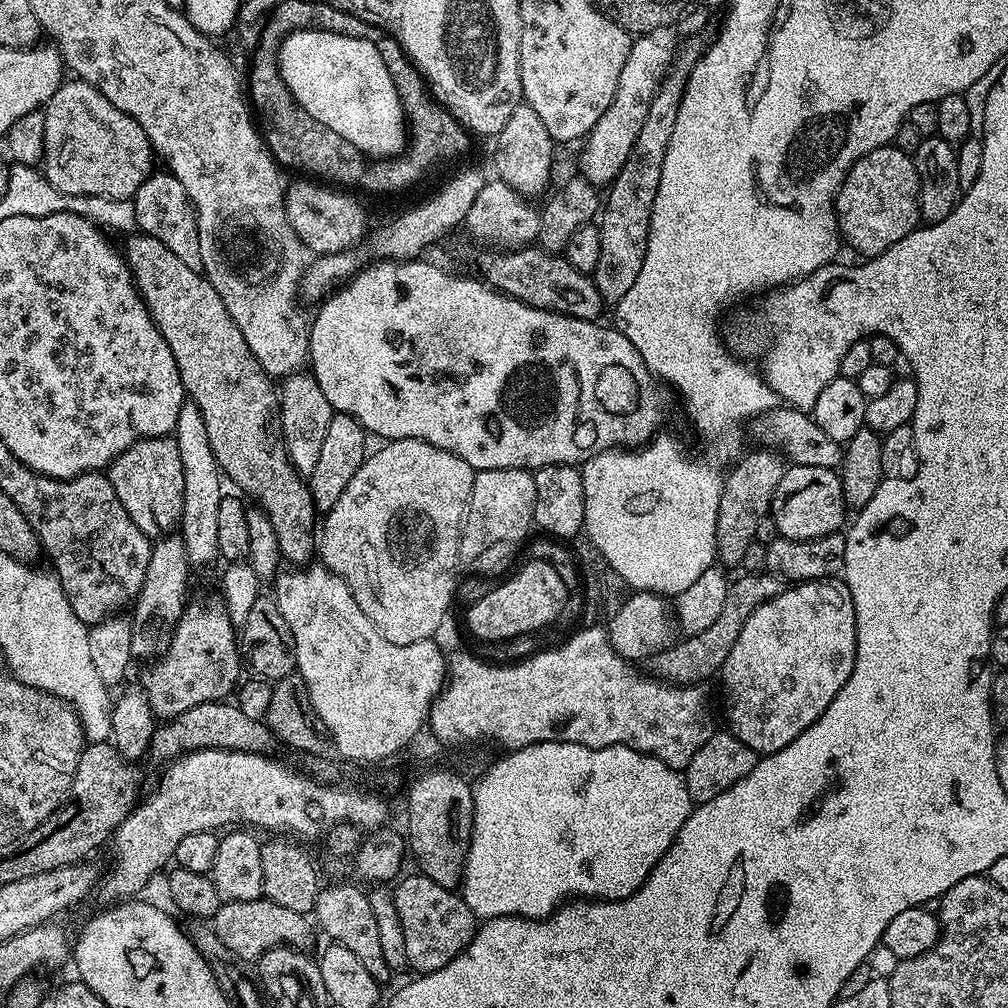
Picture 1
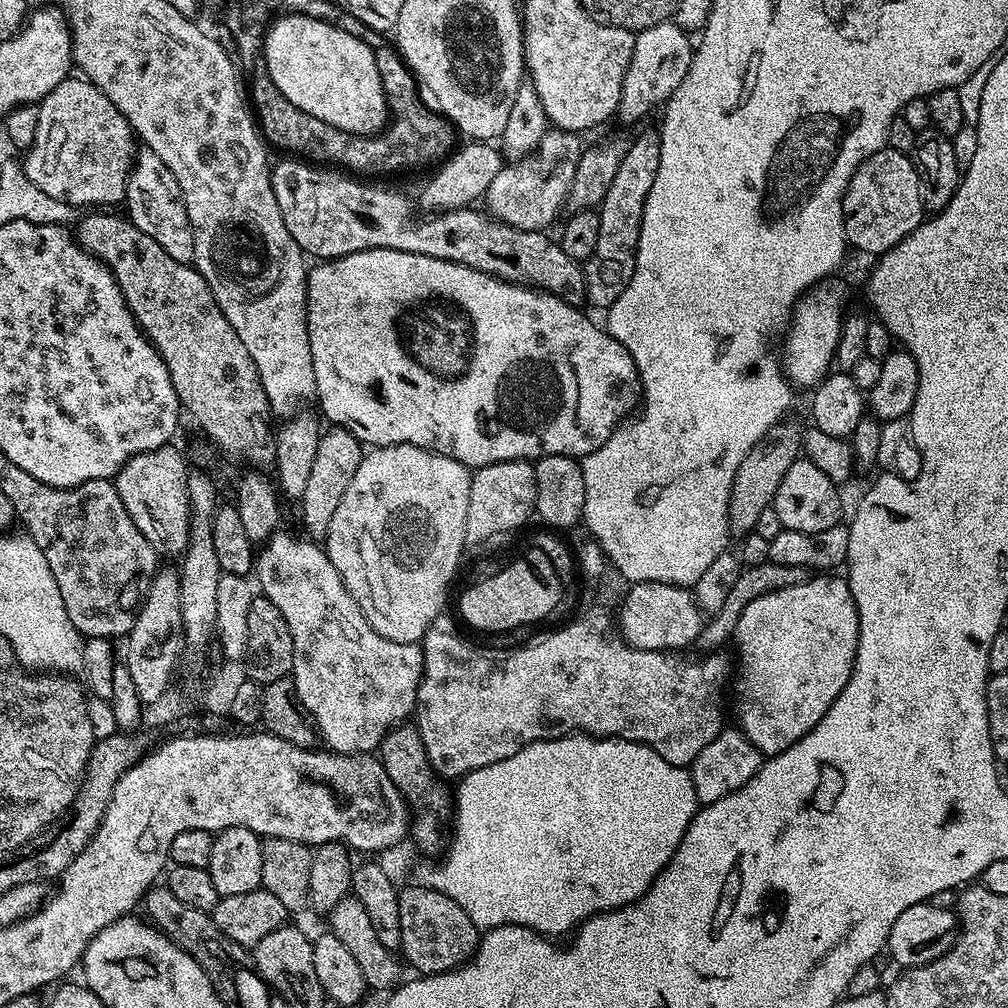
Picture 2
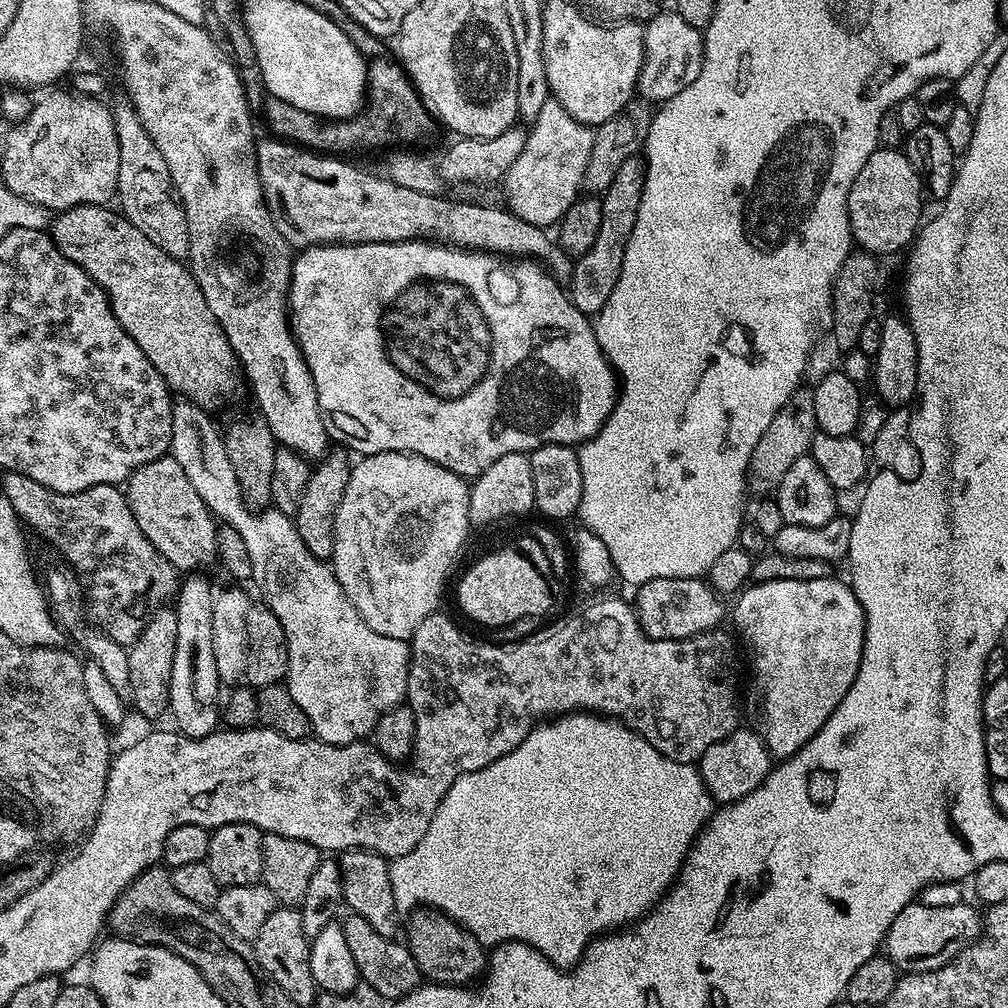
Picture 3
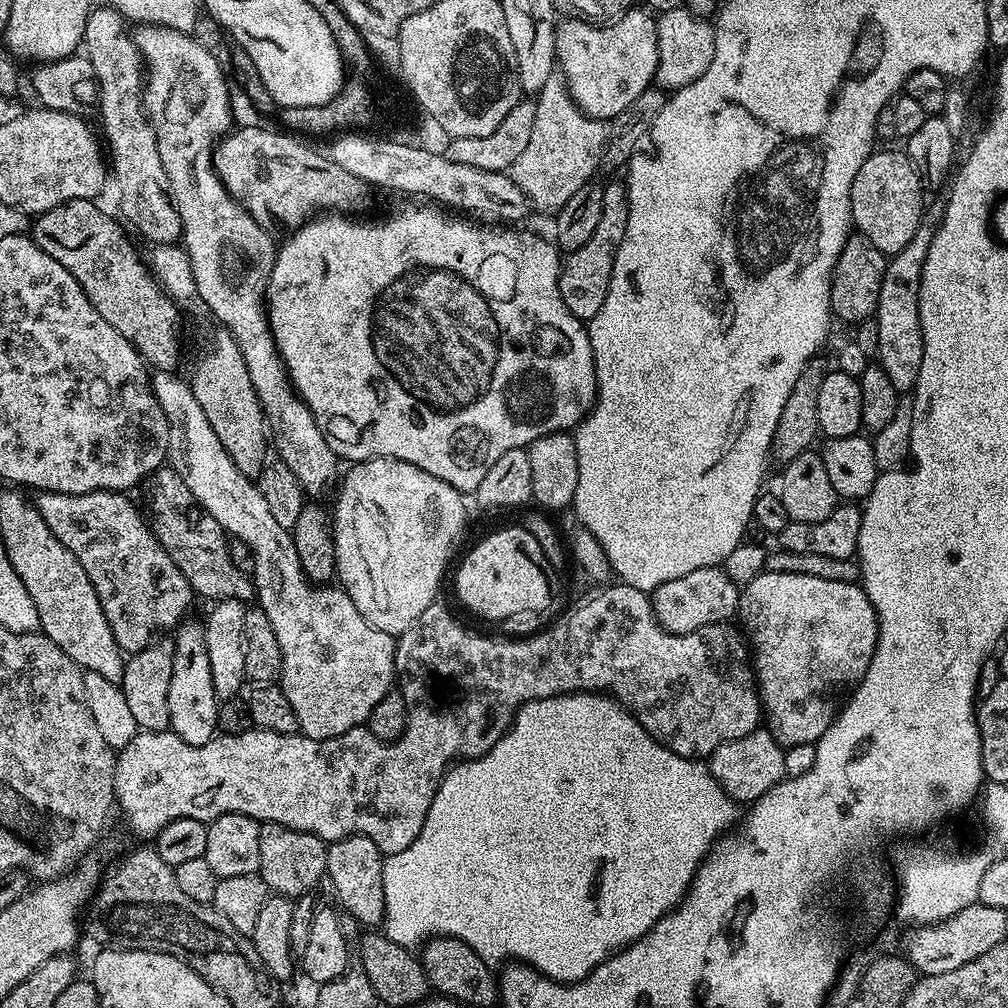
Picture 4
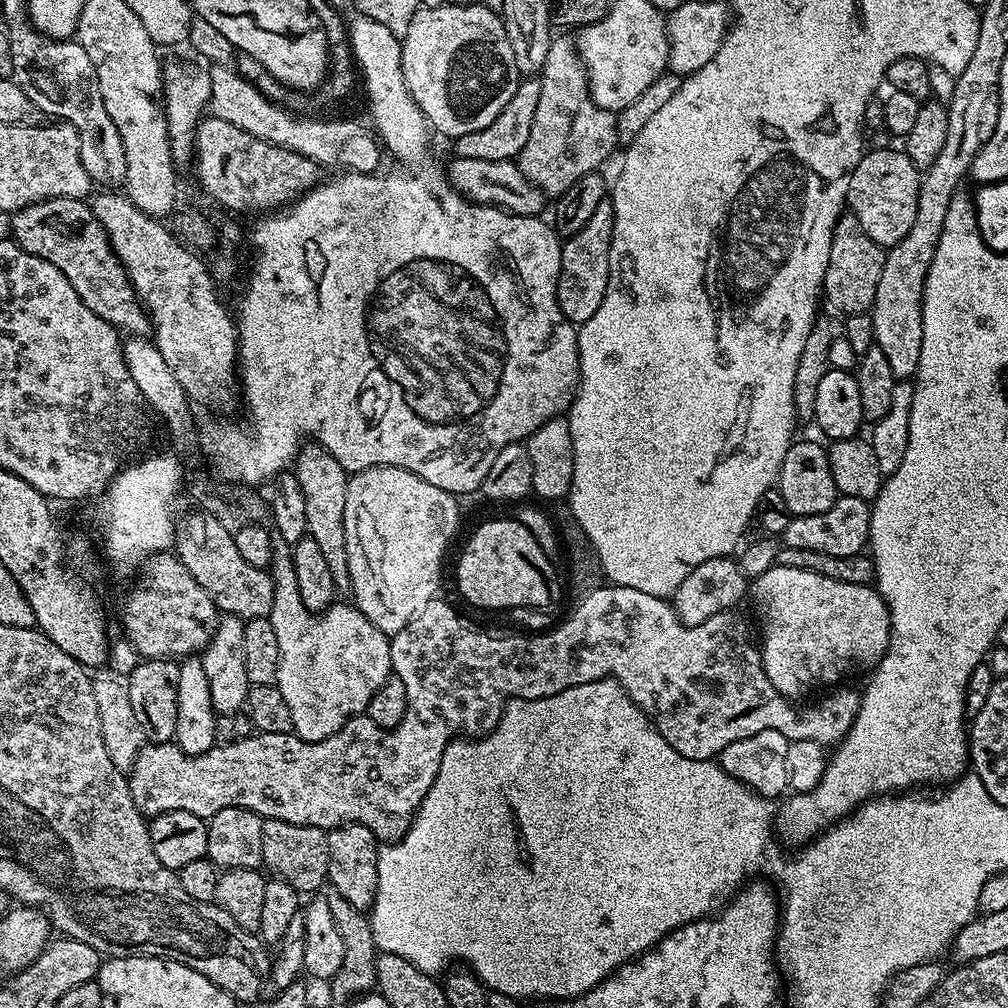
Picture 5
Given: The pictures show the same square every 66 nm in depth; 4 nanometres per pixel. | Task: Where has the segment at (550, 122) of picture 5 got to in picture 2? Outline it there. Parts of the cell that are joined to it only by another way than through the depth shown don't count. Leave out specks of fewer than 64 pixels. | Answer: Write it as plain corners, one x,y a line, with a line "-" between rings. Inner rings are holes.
545,132
532,155
501,168
494,182
490,182
488,192
482,198
483,203
488,203
487,215
518,230
545,231
549,227
547,224
555,222
560,207
565,207
570,182
574,182
574,170
580,161
580,140
581,137
575,132

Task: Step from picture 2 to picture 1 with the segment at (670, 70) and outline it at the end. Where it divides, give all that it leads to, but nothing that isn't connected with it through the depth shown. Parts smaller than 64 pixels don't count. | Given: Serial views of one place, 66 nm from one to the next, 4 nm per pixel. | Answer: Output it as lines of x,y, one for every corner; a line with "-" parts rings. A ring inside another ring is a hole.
655,35
633,39
630,54
626,54
626,63
622,66
622,74
618,74
618,90
614,90
614,102
606,106
606,114
598,118
583,141
584,149
580,152
578,172
585,180
597,186
611,185
622,166
626,166
626,158
630,158
630,150
634,150
634,142
638,142
642,122
646,122
646,110
650,110
656,88
668,75
673,59
673,53
668,53
667,46

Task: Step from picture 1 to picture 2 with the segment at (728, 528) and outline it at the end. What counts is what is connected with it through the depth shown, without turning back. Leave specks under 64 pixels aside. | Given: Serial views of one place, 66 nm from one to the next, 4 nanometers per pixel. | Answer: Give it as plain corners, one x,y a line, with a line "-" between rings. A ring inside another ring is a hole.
781,422
775,424
759,442
742,458
742,466
734,474
728,503
728,527
733,533
743,534
755,529
762,510
766,510
775,501
778,486
786,478
786,470
802,456
802,428
796,424

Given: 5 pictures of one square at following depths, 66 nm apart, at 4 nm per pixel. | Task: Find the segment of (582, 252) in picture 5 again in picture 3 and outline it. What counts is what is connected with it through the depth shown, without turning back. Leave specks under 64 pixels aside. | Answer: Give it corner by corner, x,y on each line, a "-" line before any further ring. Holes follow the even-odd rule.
639,155
622,162
618,174
614,174
614,182
610,182
608,189
602,193
602,227
598,229
598,238
594,238
594,246
590,246
590,250
573,263
566,291
572,304
585,314
600,312
614,286
618,286
622,258
626,258
626,242
630,242
630,230
634,230
634,218
638,218
638,202
644,189
644,166
645,161

